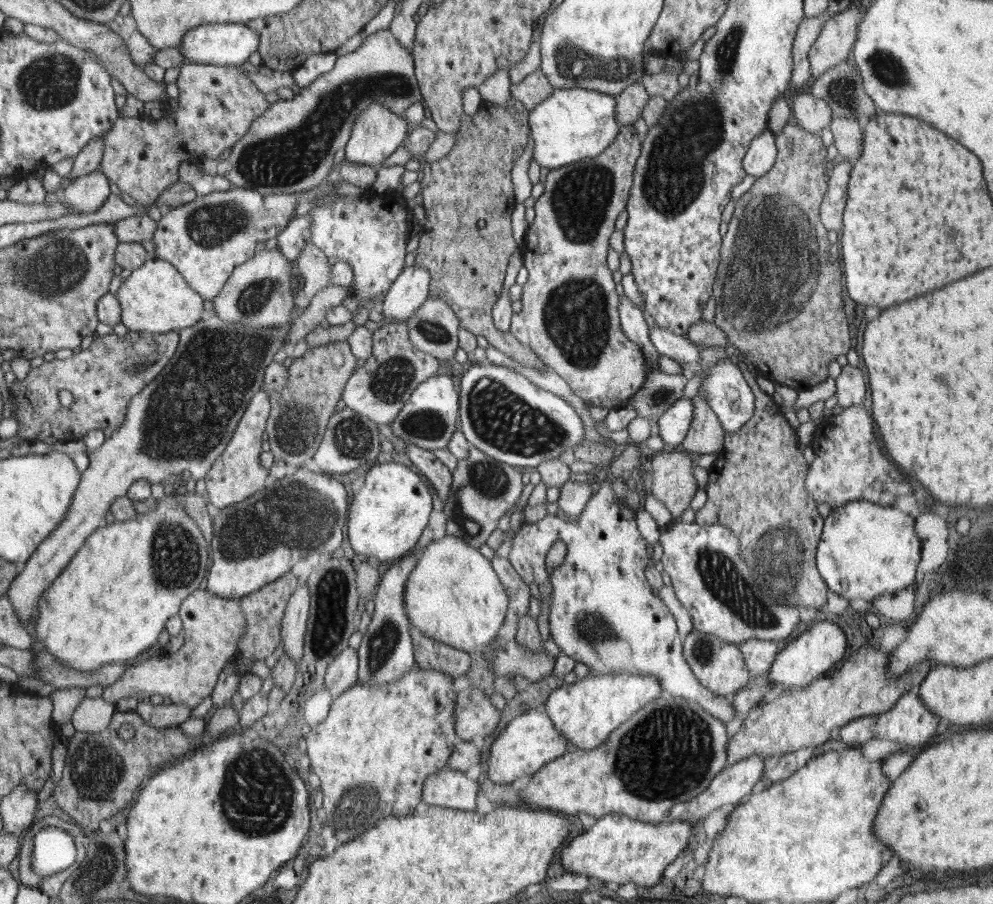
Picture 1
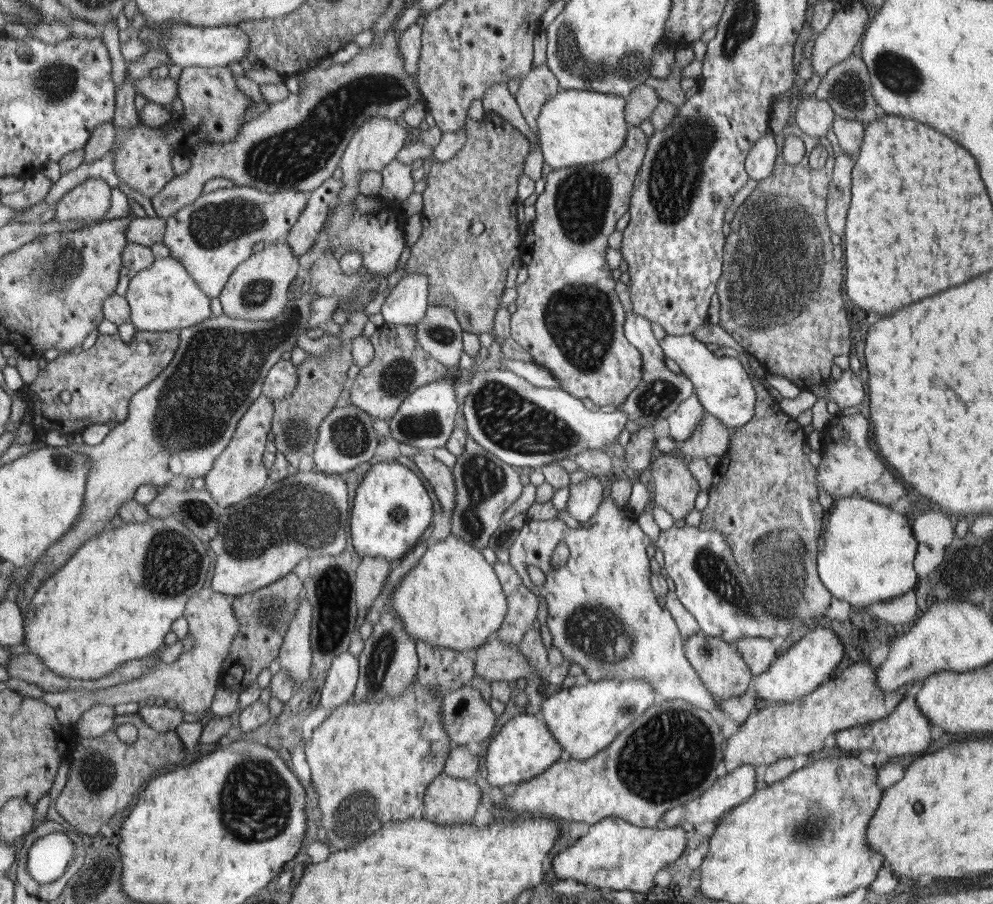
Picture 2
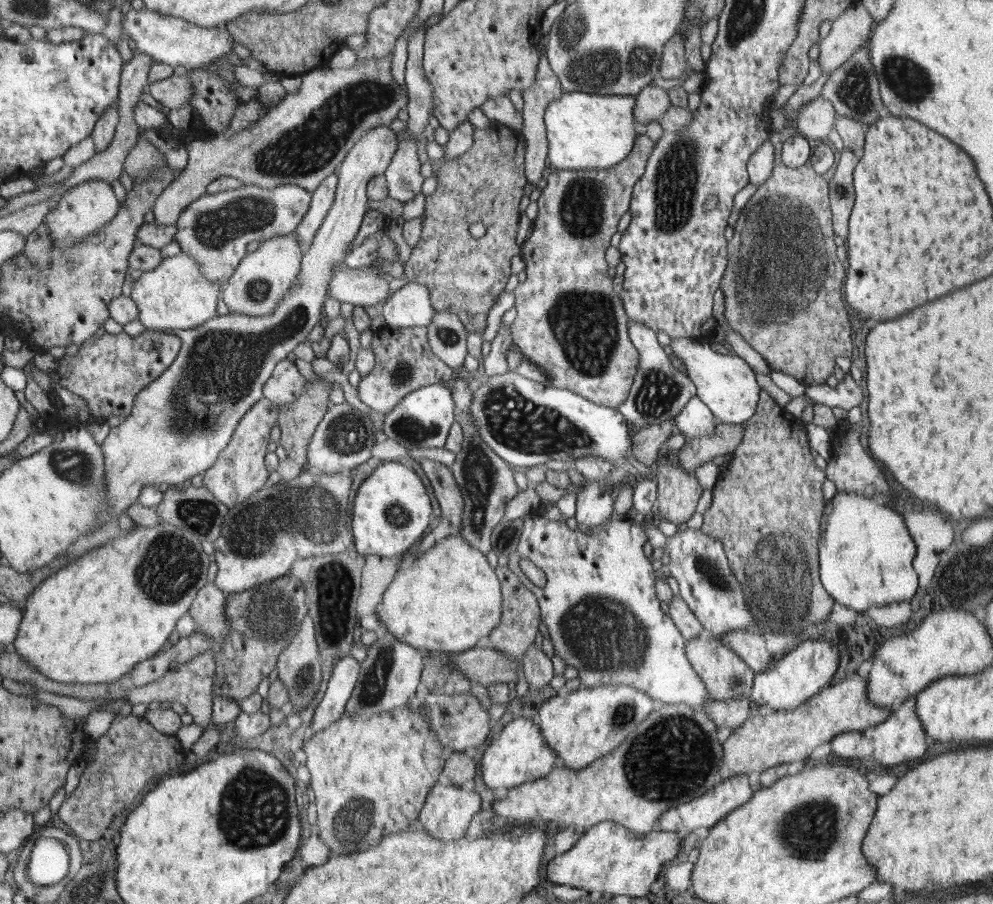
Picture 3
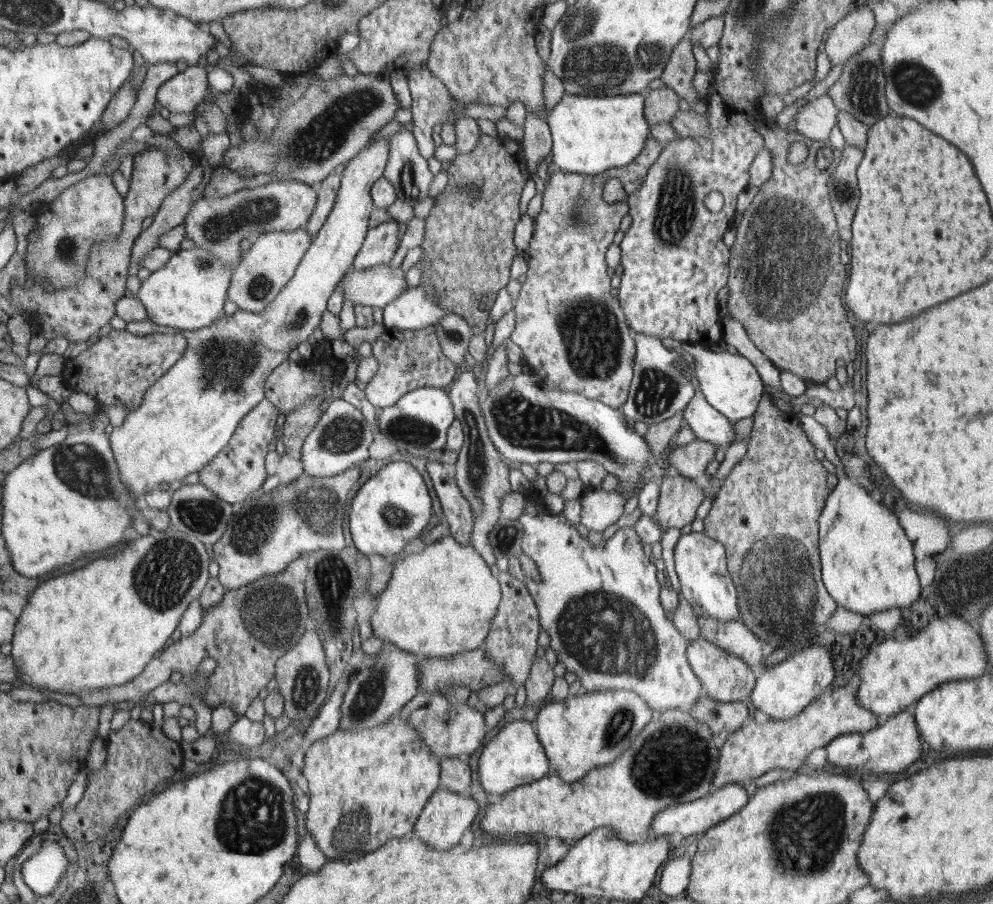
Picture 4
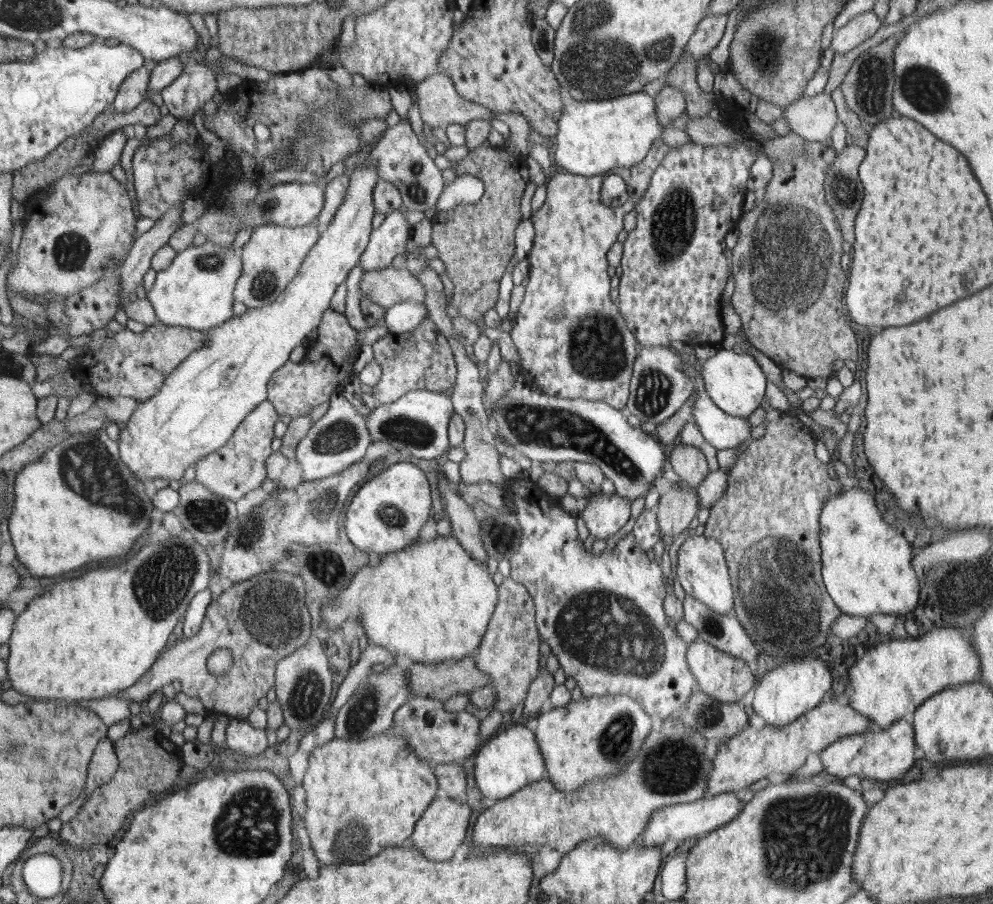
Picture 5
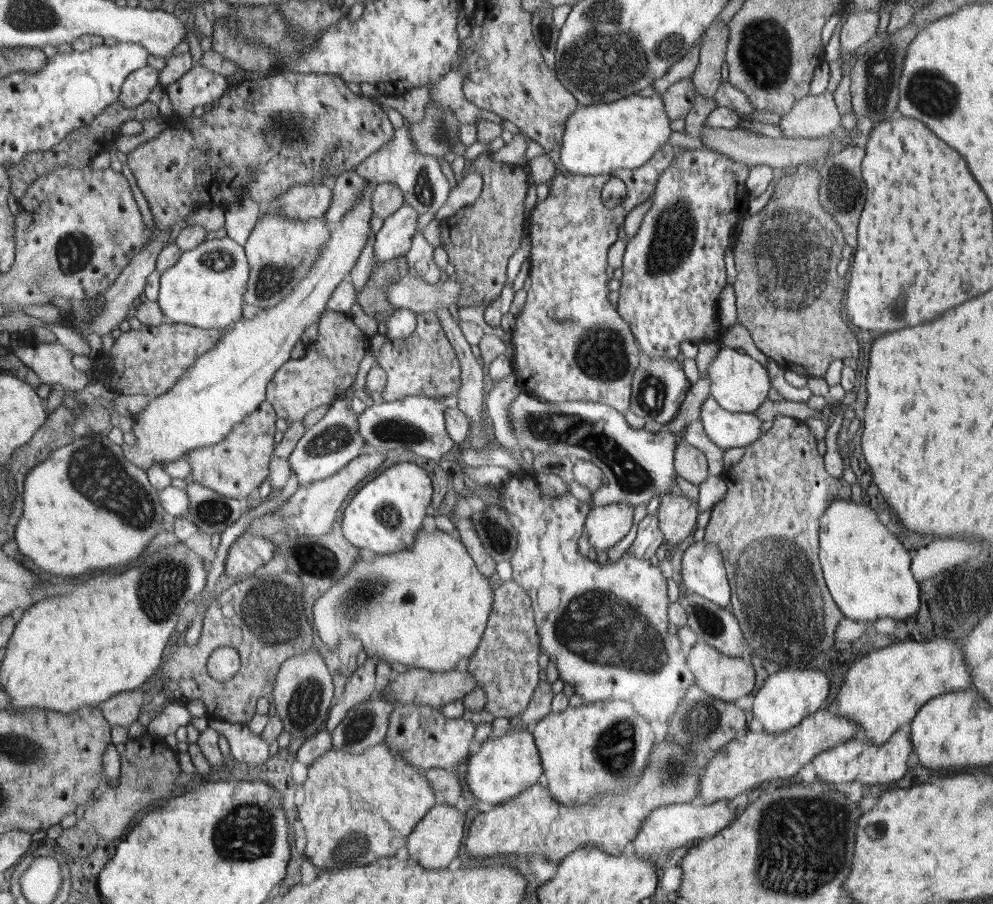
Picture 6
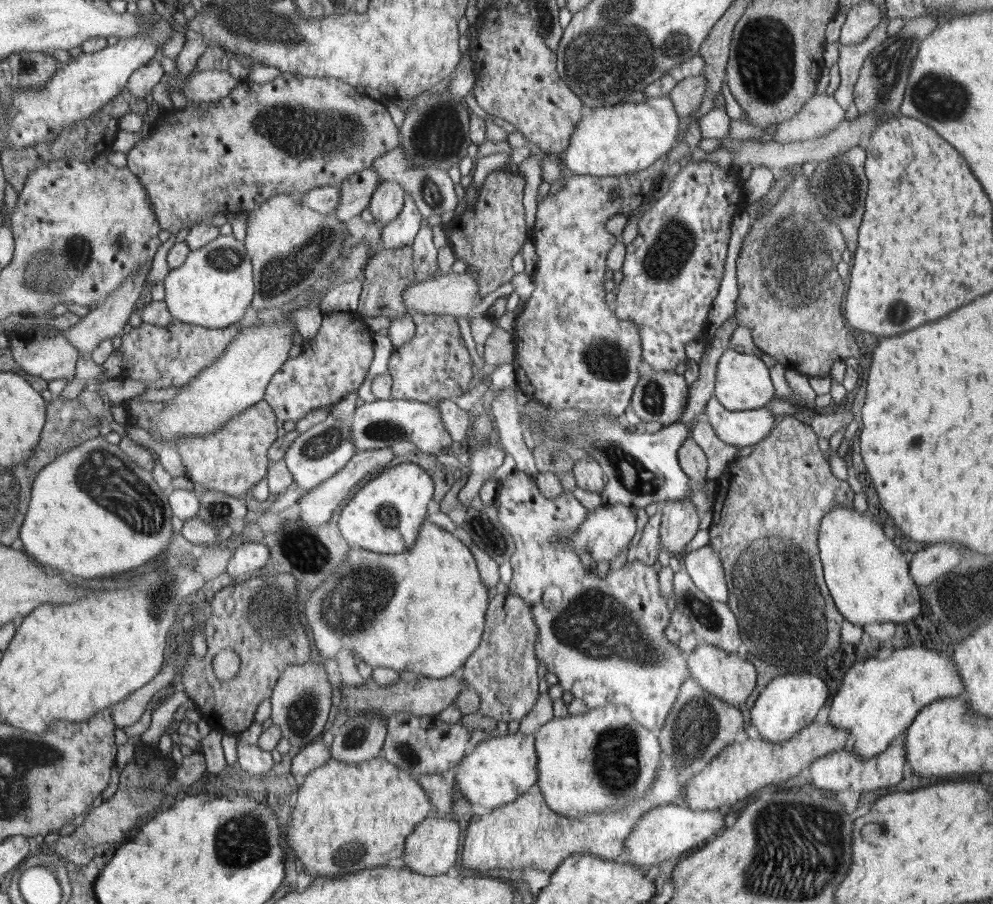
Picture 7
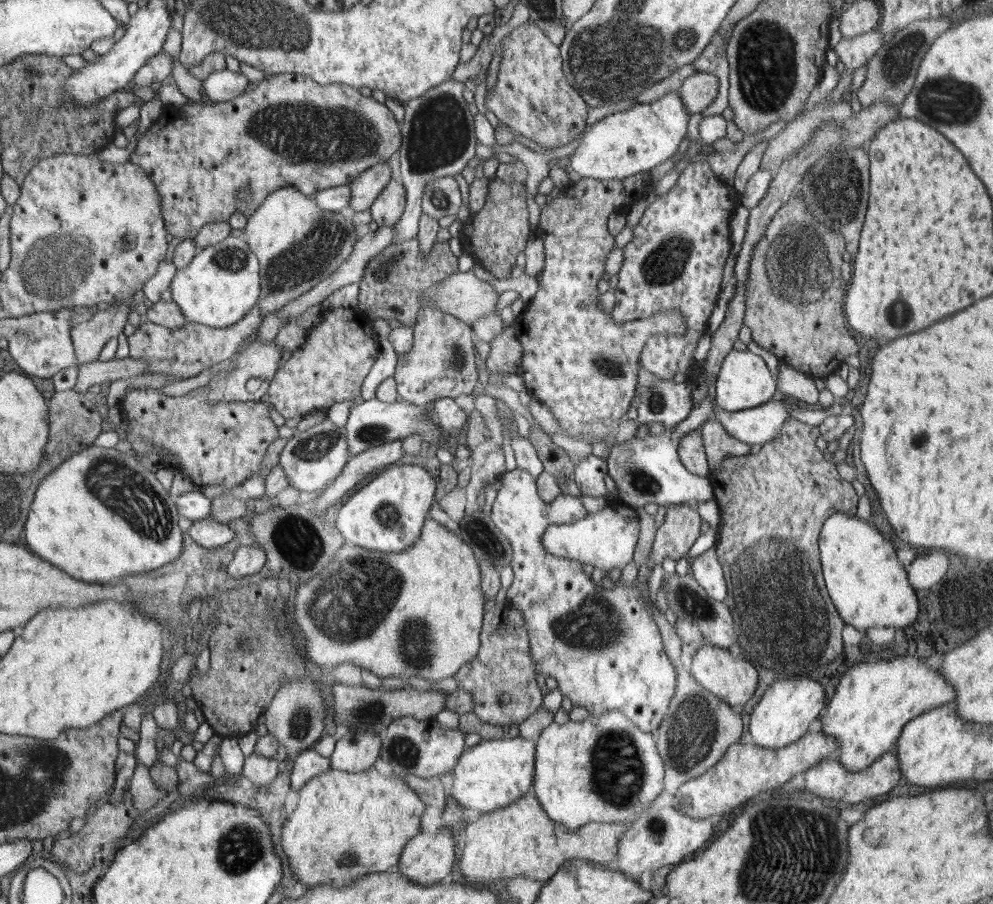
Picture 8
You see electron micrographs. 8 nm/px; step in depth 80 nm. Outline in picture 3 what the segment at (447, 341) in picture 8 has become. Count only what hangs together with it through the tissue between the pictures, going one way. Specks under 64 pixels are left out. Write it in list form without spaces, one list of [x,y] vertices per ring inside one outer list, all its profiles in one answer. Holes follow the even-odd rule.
[[[385,325],[373,332],[371,348],[375,358],[375,366],[366,376],[362,376],[358,385],[358,396],[368,408],[382,412],[382,414],[390,412],[407,393],[423,386],[446,384],[446,382],[450,384],[454,381],[457,373],[430,350],[426,327],[389,328]]]

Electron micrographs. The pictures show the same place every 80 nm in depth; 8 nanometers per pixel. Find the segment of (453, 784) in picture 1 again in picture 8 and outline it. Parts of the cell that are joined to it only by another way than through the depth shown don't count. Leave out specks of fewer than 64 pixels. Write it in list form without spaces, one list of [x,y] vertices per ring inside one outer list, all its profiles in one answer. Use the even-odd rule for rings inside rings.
[[[451,827],[439,828],[434,835],[420,830],[400,855],[399,873],[423,886],[441,882],[452,872],[456,858],[454,850]]]

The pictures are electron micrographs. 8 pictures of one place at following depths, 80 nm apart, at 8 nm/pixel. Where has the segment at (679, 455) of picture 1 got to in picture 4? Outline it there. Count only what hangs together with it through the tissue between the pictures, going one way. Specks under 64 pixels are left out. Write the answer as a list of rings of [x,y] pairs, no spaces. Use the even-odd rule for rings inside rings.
[[[669,470],[662,477],[657,511],[654,515],[663,530],[678,528],[688,530],[696,517],[696,510],[705,498],[694,479]]]

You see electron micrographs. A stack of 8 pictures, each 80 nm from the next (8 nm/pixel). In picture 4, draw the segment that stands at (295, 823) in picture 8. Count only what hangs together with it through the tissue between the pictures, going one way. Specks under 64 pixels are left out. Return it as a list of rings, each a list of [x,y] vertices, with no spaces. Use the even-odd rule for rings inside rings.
[[[398,714],[390,717],[384,725],[370,730],[338,728],[334,734],[315,740],[306,752],[302,771],[310,800],[306,829],[328,858],[344,858],[348,862],[372,854],[372,850],[378,850],[388,840],[412,835],[425,804],[440,788],[440,762],[442,759],[430,753],[430,748],[423,743],[417,730],[402,721]]]

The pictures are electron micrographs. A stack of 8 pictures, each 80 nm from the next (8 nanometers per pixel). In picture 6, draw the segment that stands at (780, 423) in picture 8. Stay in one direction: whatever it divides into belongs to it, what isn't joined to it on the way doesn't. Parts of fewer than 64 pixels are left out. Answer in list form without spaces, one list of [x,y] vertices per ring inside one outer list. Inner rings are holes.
[[[710,395],[701,406],[700,420],[710,440],[720,448],[748,447],[763,434],[760,417],[754,413],[724,410]]]

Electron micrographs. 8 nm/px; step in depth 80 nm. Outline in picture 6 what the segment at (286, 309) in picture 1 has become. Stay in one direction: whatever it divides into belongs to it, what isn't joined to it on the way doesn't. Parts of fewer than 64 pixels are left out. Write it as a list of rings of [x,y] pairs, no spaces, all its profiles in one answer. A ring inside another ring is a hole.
[[[278,210],[261,214],[243,246],[249,262],[245,301],[252,306],[268,309],[290,297],[292,291],[308,277],[322,247],[330,241],[330,232],[324,217],[292,222]]]

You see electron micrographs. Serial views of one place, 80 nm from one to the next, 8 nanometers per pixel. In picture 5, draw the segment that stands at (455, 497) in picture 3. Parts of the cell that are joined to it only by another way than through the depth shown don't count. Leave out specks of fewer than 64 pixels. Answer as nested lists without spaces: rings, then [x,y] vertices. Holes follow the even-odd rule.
[[[441,467],[442,476],[439,479],[438,490],[442,496],[444,510],[450,516],[453,536],[472,555],[472,558],[486,562],[489,554],[484,548],[480,536],[480,517],[473,508],[472,501],[467,500],[458,492],[457,488],[452,490],[448,486],[445,474]]]

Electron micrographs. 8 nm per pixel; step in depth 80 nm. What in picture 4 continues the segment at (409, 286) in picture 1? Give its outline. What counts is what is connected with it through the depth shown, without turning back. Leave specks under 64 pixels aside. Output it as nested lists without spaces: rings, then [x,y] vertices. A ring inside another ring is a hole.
[[[424,287],[408,288],[406,293],[402,293],[396,300],[393,300],[383,308],[383,325],[389,330],[414,331],[435,325],[448,312],[447,309],[436,306],[436,303],[427,297]]]

